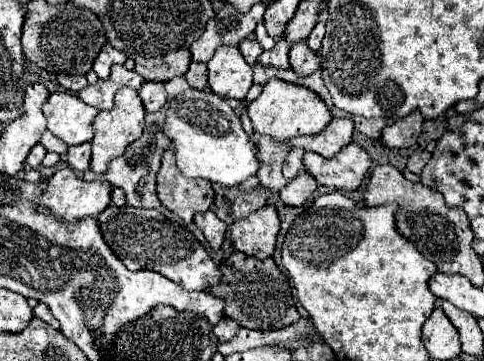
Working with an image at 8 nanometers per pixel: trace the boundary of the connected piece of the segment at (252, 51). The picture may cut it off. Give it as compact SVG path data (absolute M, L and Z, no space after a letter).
M246 39L246 41L240 43L240 53L244 55L244 59L246 59L248 65L254 65L256 59L258 59L258 55L260 55L262 51L264 51L264 49L262 49L262 45L260 45L256 39L254 39L254 41Z

